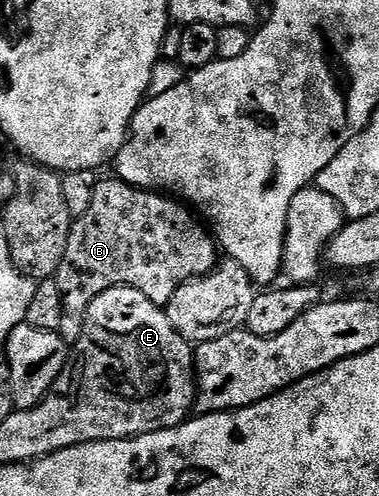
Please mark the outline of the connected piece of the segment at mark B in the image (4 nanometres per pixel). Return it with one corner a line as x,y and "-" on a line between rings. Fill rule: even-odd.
118,177
100,178
89,213
72,222
69,245
55,274
63,298
59,336
68,345
76,343
89,305
111,287
132,287
145,293
149,301
166,305
181,285
210,275
220,259
216,236
188,204
167,193
134,187

